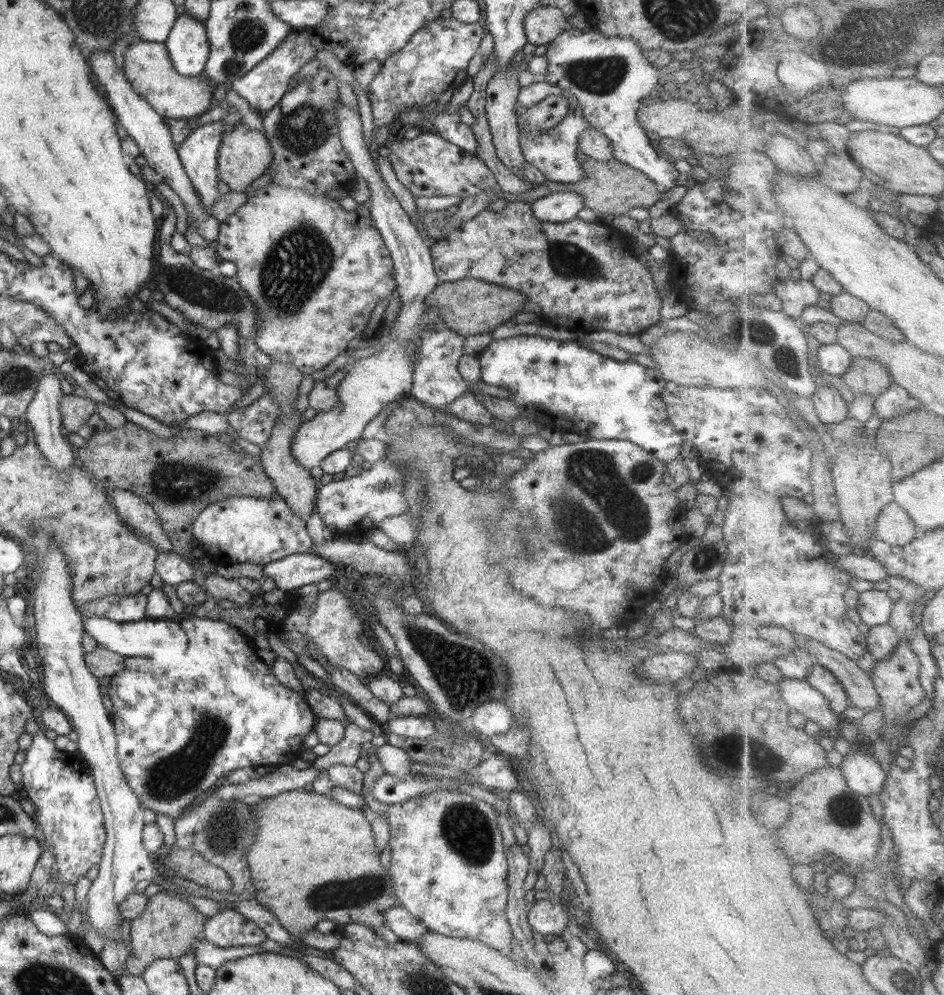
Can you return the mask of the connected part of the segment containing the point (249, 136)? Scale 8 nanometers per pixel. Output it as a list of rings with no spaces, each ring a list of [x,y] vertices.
[[[238,121],[230,134],[224,134],[217,154],[219,180],[223,180],[230,192],[245,192],[254,180],[262,176],[273,159],[272,147],[265,134]]]

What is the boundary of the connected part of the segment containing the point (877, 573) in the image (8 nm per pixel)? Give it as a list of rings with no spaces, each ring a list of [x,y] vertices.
[[[854,552],[847,555],[839,555],[839,566],[848,570],[855,578],[870,580],[873,583],[879,580],[887,580],[889,572],[884,563],[871,553]]]

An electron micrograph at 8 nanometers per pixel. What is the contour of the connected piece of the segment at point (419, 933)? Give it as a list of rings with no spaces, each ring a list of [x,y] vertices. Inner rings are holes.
[[[399,905],[386,911],[385,926],[390,928],[400,941],[408,943],[417,943],[424,934],[430,932],[418,918]]]

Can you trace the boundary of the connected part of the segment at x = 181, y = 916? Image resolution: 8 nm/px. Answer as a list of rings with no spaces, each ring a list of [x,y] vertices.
[[[160,891],[150,897],[143,914],[132,921],[130,928],[130,946],[132,953],[125,962],[123,976],[141,976],[158,958],[180,959],[188,953],[190,947],[202,936],[205,917],[197,911],[194,904],[186,902],[176,892]]]

